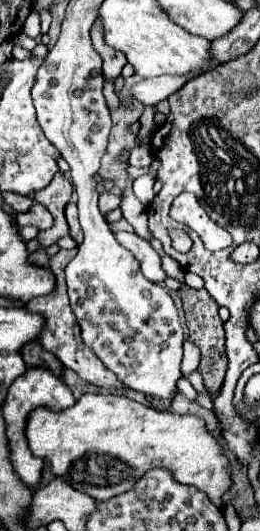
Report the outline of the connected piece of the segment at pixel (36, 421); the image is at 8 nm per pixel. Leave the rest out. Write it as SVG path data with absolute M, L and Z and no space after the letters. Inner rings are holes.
M83 394L67 410L55 412L51 408L35 408L27 418L25 436L27 436L29 450L33 450L33 454L37 458L43 458L51 466L51 472L55 476L63 478L75 490L79 490L91 498L97 498L97 502L133 488L133 484L149 468L155 468L155 466L169 468L177 482L203 490L211 498L211 502L217 506L221 506L221 496L231 486L227 458L219 452L217 440L205 430L205 422L201 418L159 412L159 410L139 404L127 396Z

